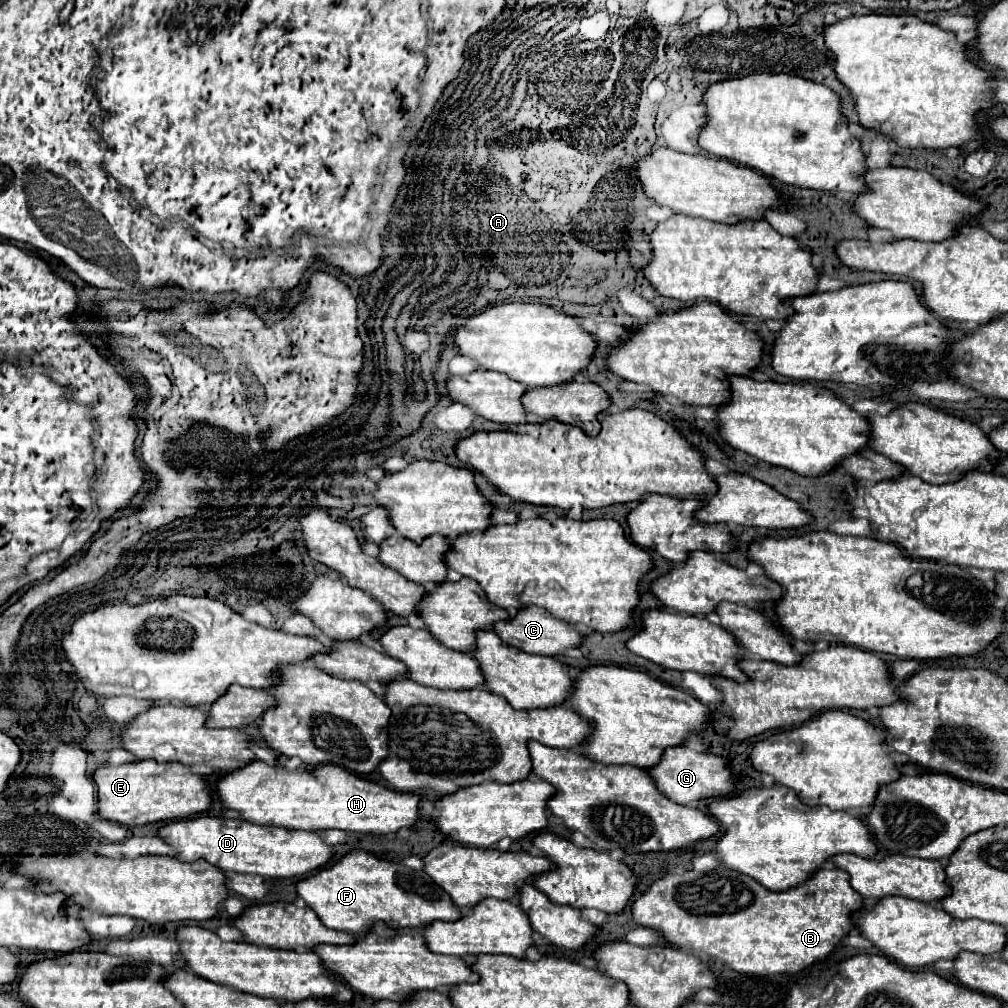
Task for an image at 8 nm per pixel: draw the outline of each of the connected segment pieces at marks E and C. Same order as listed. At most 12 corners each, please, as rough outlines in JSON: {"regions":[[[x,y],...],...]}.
{"regions":[[[180,763],[104,765],[98,815],[126,827],[210,807],[206,781]],[[540,607],[494,623],[504,643],[560,655],[584,637]]]}

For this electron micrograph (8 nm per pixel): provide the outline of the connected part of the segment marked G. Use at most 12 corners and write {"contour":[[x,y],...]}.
{"contour":[[668,747],[650,767],[656,787],[688,805],[728,795],[732,775],[718,755]]}

